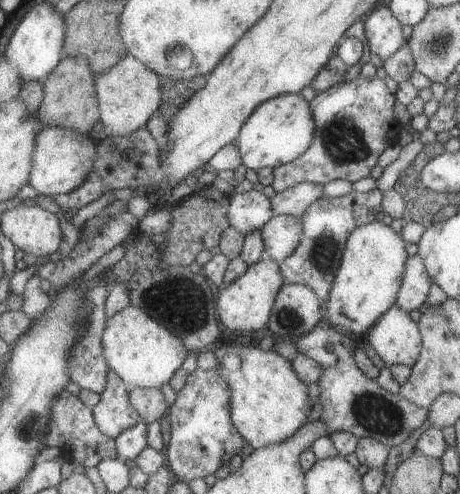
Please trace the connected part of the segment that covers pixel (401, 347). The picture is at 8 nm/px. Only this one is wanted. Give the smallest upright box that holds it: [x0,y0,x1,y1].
[365,304,423,367]

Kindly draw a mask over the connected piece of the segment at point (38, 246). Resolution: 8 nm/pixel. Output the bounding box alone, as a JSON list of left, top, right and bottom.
[2,204,65,256]

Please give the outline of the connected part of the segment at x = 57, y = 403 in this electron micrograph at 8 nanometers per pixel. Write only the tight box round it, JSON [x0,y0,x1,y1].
[47,389,119,471]

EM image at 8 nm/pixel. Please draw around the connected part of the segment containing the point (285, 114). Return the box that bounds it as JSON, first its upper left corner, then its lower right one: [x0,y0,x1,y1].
[237,94,316,170]

